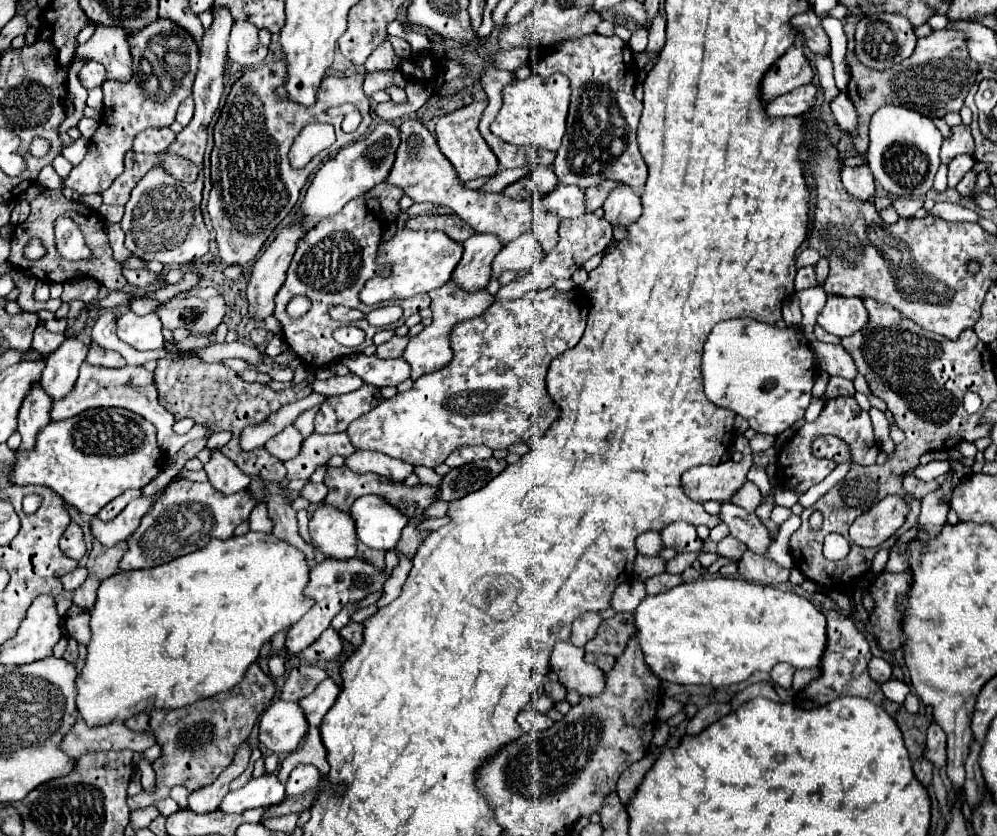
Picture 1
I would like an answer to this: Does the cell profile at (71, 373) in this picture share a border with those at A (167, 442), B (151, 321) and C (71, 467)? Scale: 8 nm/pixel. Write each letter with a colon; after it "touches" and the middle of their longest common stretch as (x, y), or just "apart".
A: touches (73, 384)
B: apart
C: apart

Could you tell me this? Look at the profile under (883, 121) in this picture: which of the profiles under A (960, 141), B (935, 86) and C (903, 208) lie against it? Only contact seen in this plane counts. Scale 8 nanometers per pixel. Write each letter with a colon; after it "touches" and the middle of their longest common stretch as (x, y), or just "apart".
A: touches (939, 151)
B: touches (897, 105)
C: touches (908, 197)

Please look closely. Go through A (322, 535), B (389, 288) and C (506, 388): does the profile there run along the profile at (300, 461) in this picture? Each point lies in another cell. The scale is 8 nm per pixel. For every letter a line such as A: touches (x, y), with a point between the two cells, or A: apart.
A: apart
B: apart
C: touches (350, 440)

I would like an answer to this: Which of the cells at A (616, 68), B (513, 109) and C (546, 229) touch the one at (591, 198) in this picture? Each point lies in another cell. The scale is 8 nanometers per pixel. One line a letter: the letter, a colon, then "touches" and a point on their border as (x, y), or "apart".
A: touches (601, 182)
B: apart
C: apart

